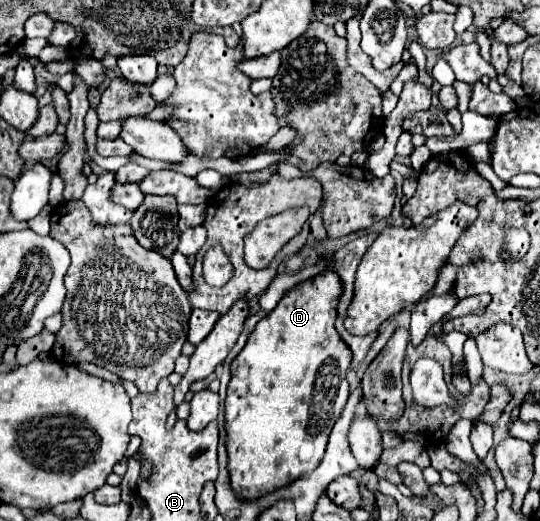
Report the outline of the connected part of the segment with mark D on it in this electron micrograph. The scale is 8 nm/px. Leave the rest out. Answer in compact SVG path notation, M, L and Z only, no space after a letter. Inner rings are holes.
M333 257L327 259L329 265L323 273L299 283L295 287L297 293L285 293L277 307L257 323L243 351L231 363L231 381L225 399L225 431L233 491L243 499L257 499L313 471L321 463L329 431L347 403L347 371L351 369L353 353L335 329L341 277L331 269Z

